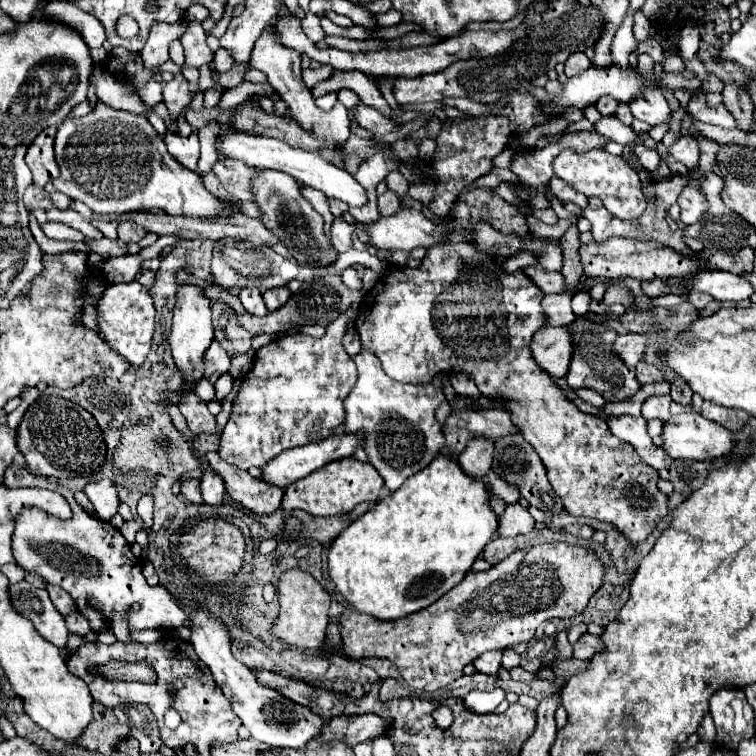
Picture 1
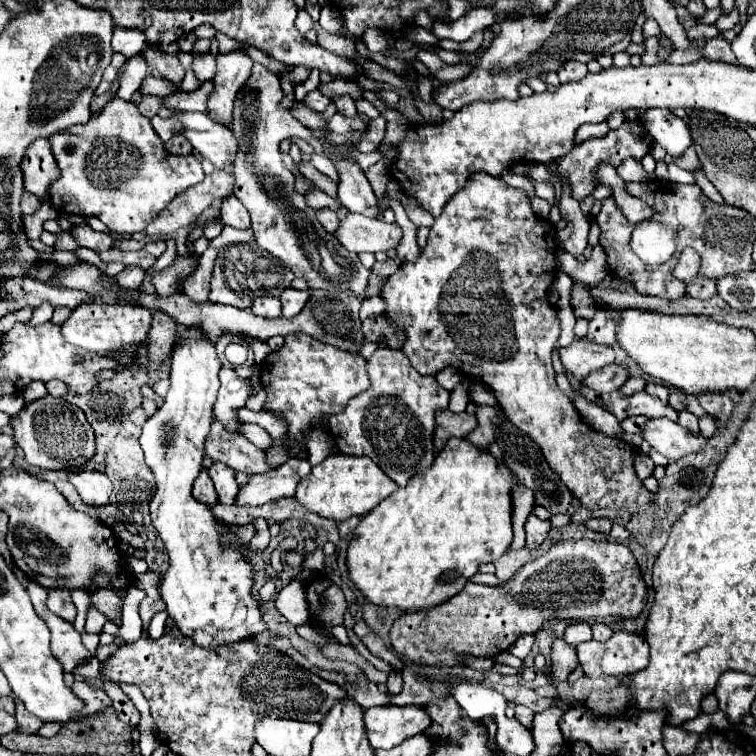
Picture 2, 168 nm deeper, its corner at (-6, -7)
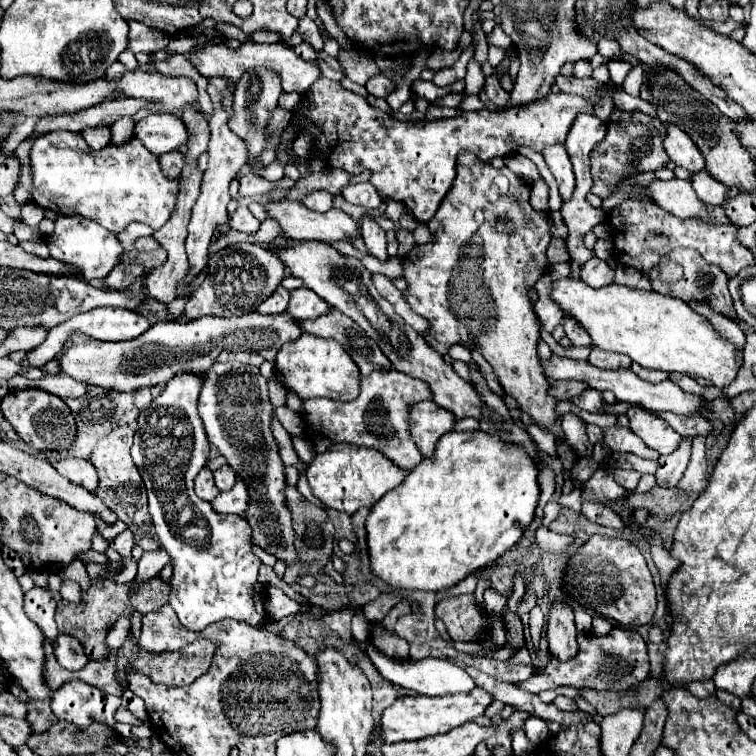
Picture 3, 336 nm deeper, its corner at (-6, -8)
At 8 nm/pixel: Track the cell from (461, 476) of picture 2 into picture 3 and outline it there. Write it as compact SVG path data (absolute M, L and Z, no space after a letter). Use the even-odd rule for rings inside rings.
M449 432L445 436L441 436L441 440L435 446L435 452L431 458L423 458L421 464L417 464L417 468L413 468L413 472L397 486L393 488L393 492L387 492L373 508L371 514L365 522L367 526L367 544L369 544L369 554L371 554L371 566L373 572L383 578L385 582L389 582L395 588L411 588L411 590L427 590L427 592L441 592L445 588L451 588L453 584L461 582L463 578L467 578L473 570L483 568L487 564L491 564L493 560L497 560L499 556L503 556L509 548L513 548L519 538L523 536L523 530L533 522L535 518L535 508L539 502L539 468L535 464L535 460L525 452L525 448L521 448L519 444L505 444L503 440L497 440L497 436L489 436L487 432Z

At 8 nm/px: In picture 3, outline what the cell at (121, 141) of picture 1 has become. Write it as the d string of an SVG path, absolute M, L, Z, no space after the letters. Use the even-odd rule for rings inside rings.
M41 136L33 142L31 148L31 174L33 174L33 190L31 200L47 210L53 210L57 214L77 214L87 220L93 220L101 226L105 226L111 232L123 232L127 224L133 220L149 224L153 230L159 230L171 216L177 194L179 194L179 182L171 182L163 176L159 168L159 156L153 156L147 152L147 148L137 140L131 138L125 144L109 144L107 148L99 152L81 152L71 148L57 148L49 146L49 136Z

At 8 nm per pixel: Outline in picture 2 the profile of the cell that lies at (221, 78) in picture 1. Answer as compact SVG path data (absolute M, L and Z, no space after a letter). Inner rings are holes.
M213 83L201 85L201 89L191 91L191 93L173 93L165 97L165 107L169 109L181 109L181 111L207 111L207 99L209 91L213 91Z

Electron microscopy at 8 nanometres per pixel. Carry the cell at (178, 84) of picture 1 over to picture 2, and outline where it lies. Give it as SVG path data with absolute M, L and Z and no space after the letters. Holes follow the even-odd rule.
M173 135L173 139L169 139L169 143L165 143L169 153L175 155L191 155L193 147L189 147L189 141L183 135Z

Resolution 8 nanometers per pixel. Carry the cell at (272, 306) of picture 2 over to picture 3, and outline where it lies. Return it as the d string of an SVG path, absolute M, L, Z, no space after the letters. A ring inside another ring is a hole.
M279 286L273 292L273 296L269 296L257 310L261 314L279 314L279 312L285 312L287 304L289 304L289 290L285 290L283 286Z

